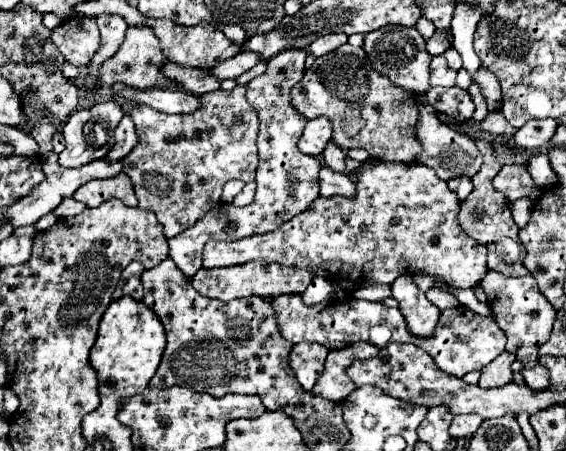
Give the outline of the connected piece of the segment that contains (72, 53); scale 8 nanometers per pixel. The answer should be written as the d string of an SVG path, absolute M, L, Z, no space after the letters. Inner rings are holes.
M95 16L63 20L57 28L53 28L51 40L73 66L87 66L101 46Z

